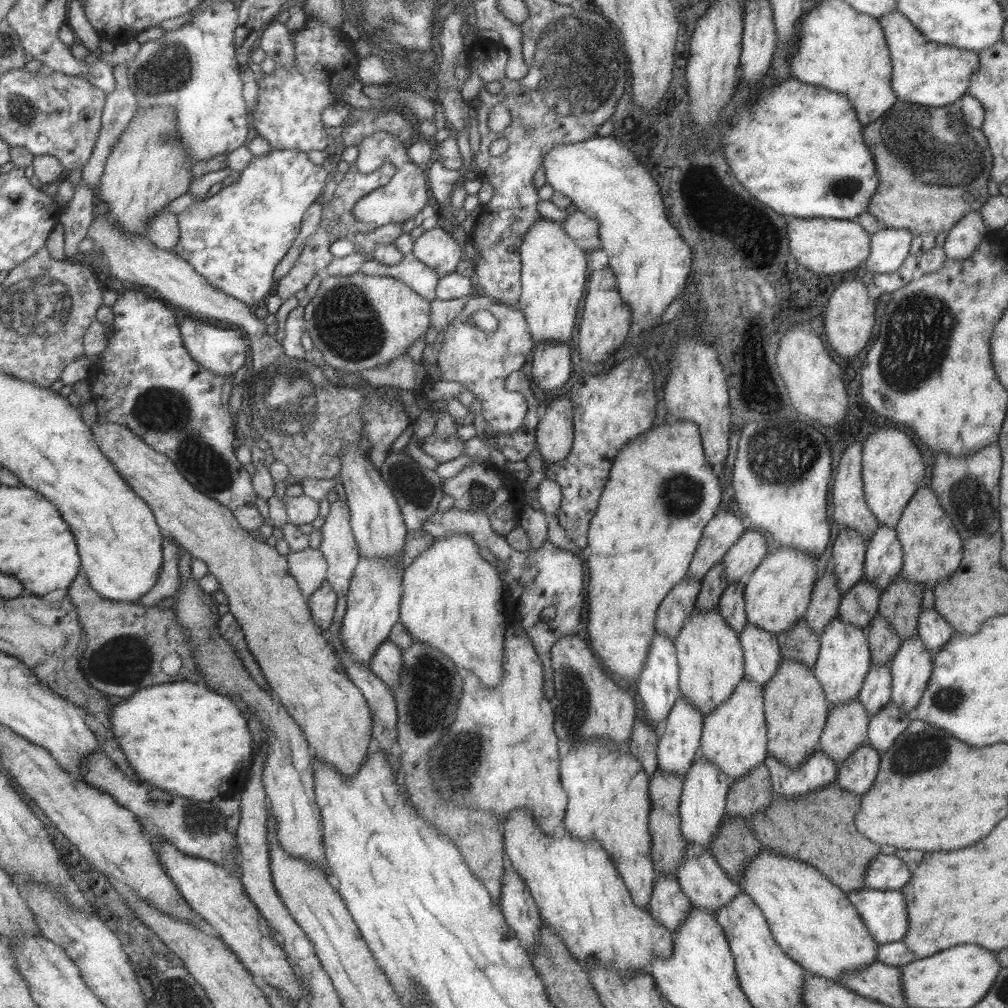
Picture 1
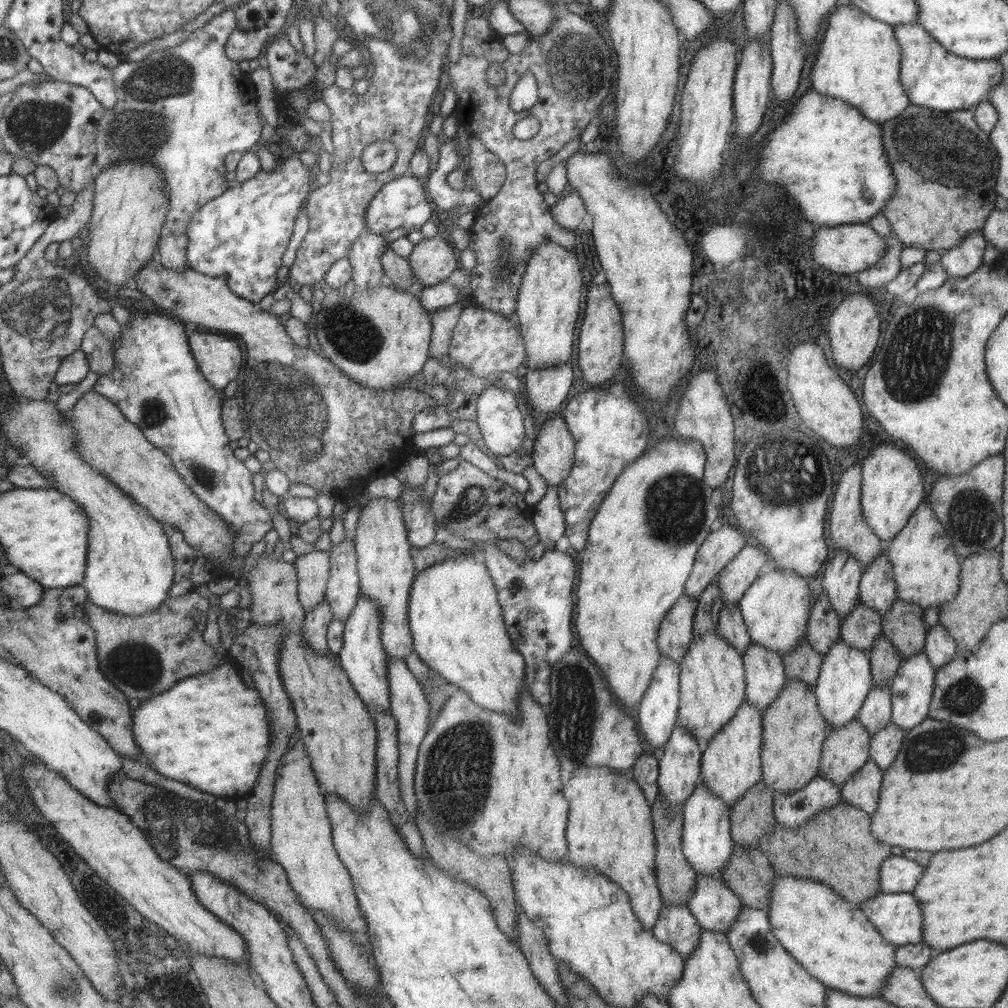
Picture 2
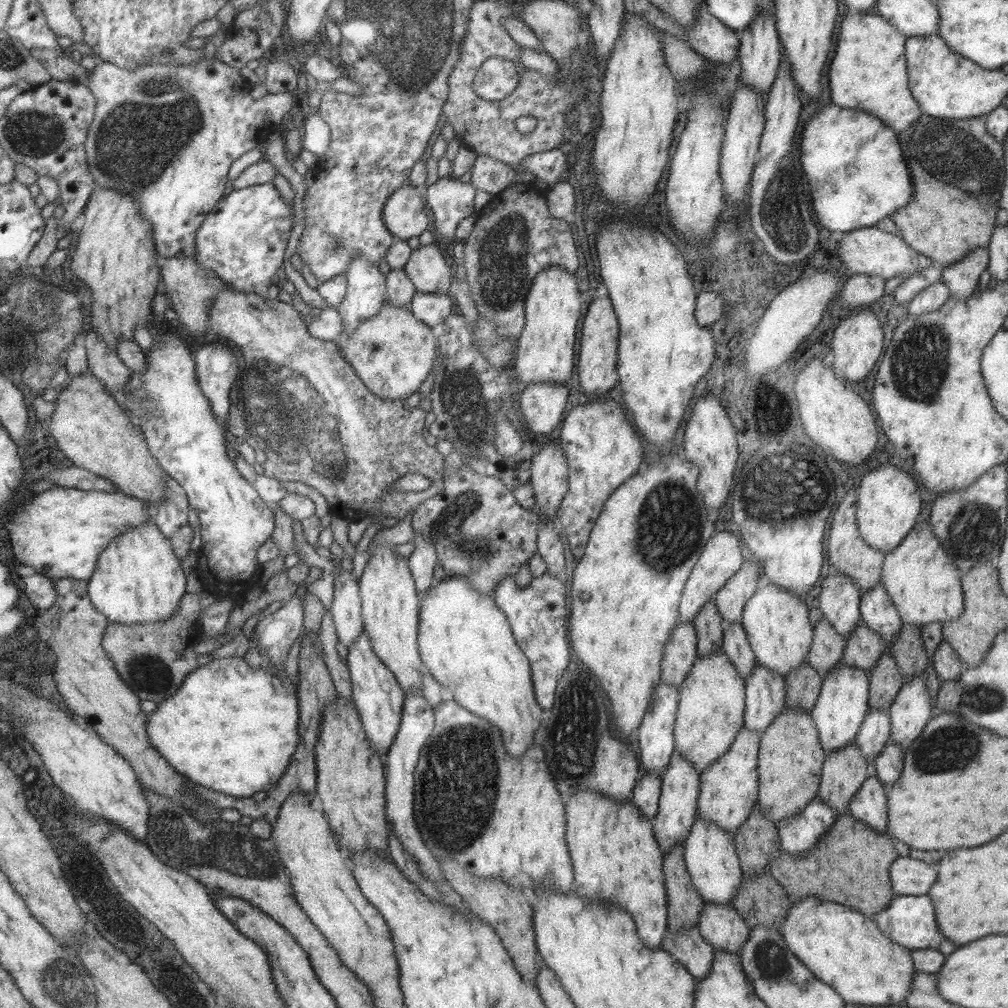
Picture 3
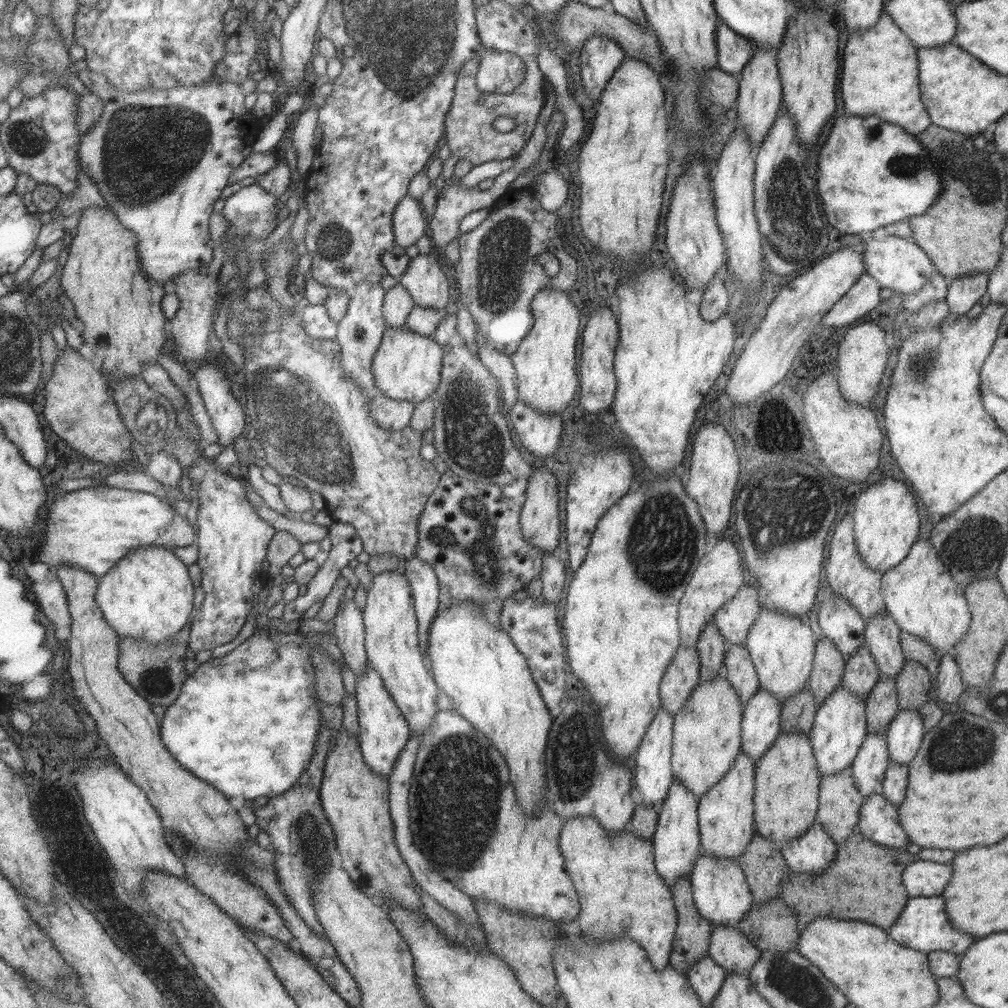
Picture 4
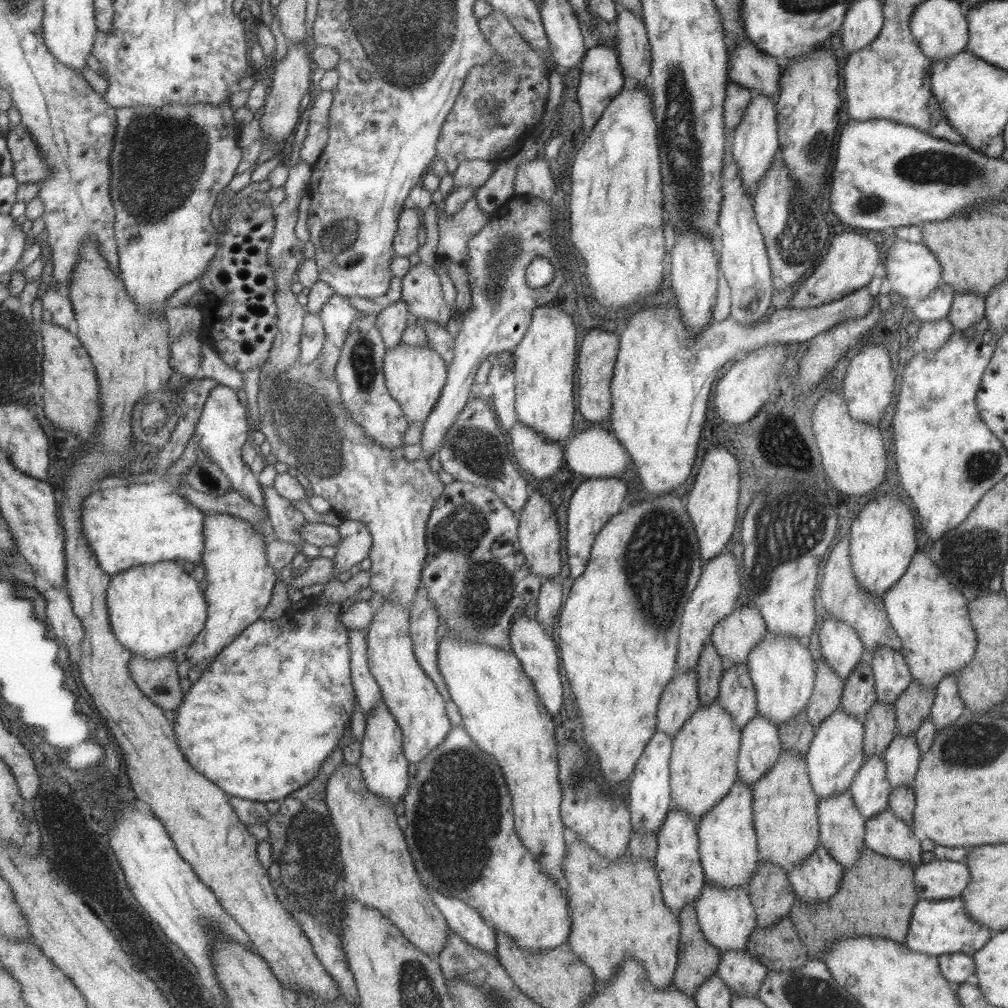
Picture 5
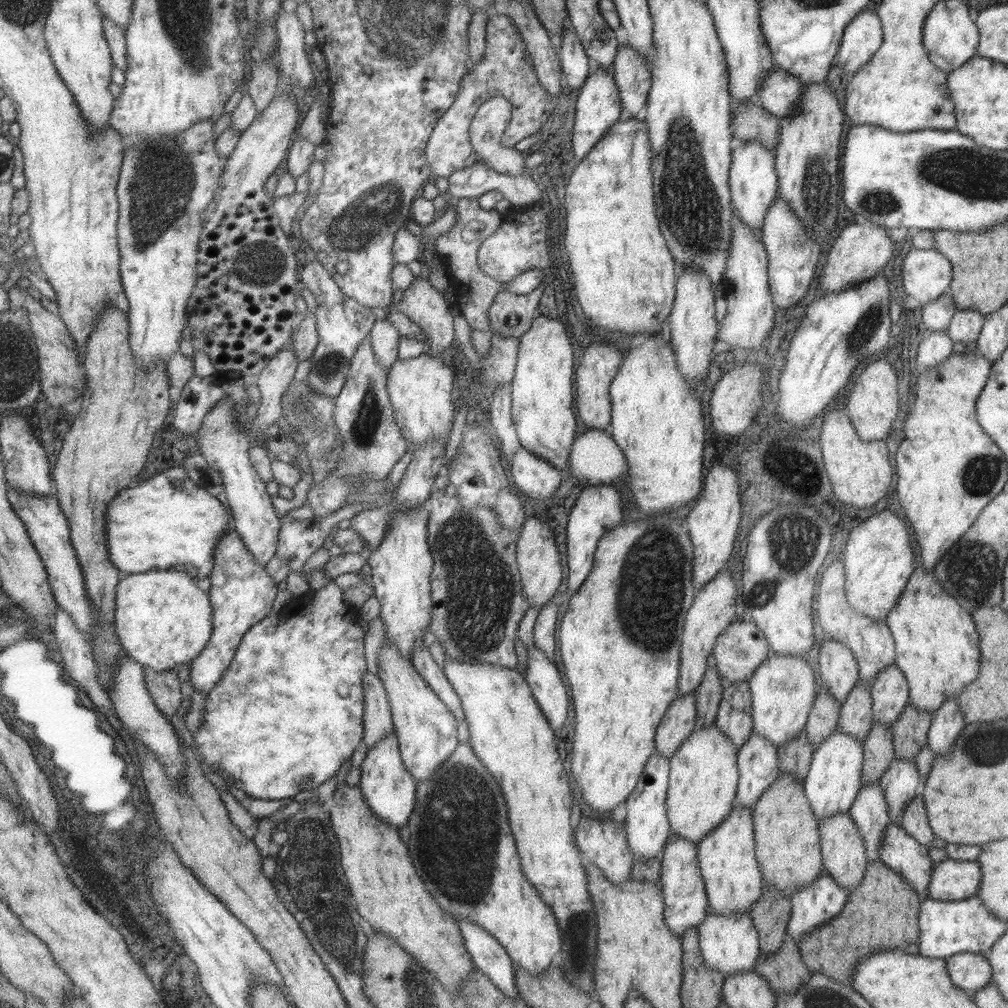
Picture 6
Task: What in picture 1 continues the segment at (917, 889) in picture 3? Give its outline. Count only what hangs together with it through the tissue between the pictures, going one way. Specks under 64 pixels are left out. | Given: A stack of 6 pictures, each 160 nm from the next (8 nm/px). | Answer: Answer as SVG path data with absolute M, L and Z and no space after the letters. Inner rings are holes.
M879 854L866 866L862 883L868 889L899 891L909 877L907 866L897 856Z

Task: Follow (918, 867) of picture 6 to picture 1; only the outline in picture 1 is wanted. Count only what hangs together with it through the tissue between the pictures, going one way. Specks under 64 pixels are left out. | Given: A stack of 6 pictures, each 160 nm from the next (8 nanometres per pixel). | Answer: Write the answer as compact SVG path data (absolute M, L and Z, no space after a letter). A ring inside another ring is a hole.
M867 740L849 753L837 767L837 784L846 791L861 796L878 771L879 752Z

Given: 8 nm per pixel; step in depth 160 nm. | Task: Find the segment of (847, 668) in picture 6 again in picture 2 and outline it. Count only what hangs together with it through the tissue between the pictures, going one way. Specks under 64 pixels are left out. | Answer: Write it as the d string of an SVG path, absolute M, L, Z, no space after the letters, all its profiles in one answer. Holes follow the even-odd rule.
M839 549L837 554L825 564L822 578L822 593L829 599L833 610L836 610L839 618L843 618L858 601L858 584L862 570L864 569L846 550Z

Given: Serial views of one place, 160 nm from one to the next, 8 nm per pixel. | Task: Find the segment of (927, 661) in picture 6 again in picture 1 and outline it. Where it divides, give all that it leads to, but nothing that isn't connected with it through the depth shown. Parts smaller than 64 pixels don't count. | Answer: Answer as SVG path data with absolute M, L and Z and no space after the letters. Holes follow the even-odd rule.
M920 487L911 496L905 503L894 529L903 551L902 569L899 576L931 587L936 582L945 580L959 567L963 540L954 529L951 517L943 512L940 502L930 487Z

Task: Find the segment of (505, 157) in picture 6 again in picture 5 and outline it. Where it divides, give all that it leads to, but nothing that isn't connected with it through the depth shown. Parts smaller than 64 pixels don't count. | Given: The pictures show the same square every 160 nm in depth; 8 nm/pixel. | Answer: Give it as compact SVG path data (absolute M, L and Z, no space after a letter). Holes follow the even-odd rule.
M533 157L519 165L514 178L515 194L531 195L549 203L555 184L547 166L548 161L544 157Z

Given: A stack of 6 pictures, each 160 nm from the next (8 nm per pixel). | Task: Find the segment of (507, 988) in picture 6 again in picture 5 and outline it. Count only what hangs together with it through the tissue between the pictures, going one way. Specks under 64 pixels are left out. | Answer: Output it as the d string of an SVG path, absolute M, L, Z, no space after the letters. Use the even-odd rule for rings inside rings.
M425 886L428 892L431 902L435 904L439 913L443 915L445 921L447 922L448 928L453 930L459 938L465 940L471 946L477 947L479 950L485 951L487 954L493 955L493 958L497 958L495 954L495 932L494 930L483 921L479 914L466 906L465 902L457 898L449 898L449 896L442 895L435 887Z

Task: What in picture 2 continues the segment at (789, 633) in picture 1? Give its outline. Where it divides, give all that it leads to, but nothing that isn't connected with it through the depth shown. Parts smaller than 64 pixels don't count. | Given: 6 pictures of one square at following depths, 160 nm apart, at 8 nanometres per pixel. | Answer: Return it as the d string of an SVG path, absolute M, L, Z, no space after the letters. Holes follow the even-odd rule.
M799 641L781 656L787 678L796 678L814 688L822 663L822 656L806 641Z

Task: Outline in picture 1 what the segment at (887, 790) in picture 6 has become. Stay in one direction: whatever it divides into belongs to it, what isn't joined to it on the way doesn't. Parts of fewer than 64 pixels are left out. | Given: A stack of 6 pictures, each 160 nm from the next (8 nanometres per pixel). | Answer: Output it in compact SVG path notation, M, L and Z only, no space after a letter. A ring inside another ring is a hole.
M915 634L900 641L889 662L890 702L912 714L919 704L932 671L932 660L921 639Z

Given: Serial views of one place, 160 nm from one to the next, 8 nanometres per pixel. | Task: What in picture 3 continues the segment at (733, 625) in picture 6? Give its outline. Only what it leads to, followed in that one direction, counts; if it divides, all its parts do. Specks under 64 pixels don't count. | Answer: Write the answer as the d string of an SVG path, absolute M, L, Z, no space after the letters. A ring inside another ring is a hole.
M746 557L741 568L730 576L714 594L713 601L723 622L739 623L745 601L756 591L761 577L760 566Z

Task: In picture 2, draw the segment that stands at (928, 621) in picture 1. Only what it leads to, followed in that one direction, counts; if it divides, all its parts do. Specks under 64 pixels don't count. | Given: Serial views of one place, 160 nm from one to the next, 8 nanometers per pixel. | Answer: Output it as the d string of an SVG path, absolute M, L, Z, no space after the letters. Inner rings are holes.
M941 623L926 629L922 652L926 654L927 660L931 666L934 666L934 670L945 665L956 650L957 644L954 638Z

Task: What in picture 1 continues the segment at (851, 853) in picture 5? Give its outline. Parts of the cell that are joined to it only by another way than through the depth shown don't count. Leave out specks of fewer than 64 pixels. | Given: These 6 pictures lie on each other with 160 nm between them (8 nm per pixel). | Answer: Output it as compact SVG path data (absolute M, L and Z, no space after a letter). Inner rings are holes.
M857 700L830 707L818 750L839 764L866 740L869 719L867 710Z

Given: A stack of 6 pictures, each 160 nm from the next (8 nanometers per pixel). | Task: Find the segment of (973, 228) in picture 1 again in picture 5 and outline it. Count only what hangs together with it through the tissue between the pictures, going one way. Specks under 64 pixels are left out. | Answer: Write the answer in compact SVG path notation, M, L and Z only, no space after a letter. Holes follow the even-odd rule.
M954 291L947 320L957 330L965 330L984 316L984 298L979 293Z

